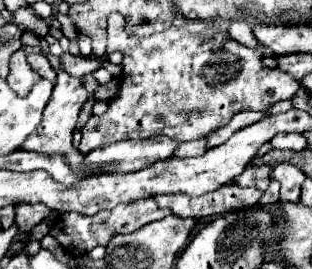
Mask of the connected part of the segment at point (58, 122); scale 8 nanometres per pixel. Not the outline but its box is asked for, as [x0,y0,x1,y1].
[23,71,91,173]

